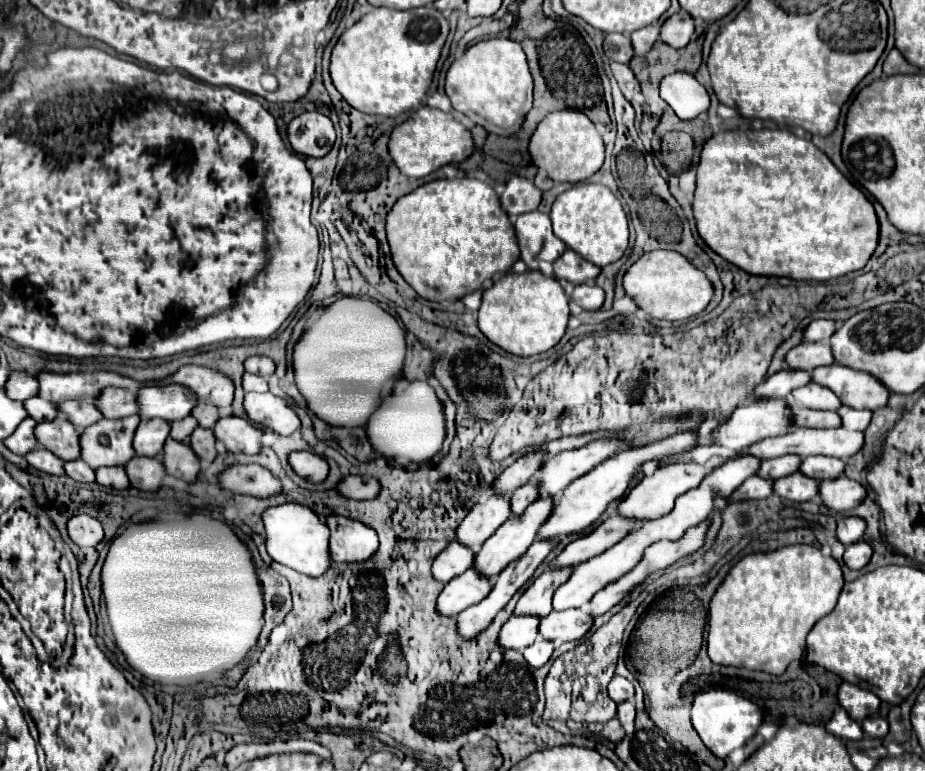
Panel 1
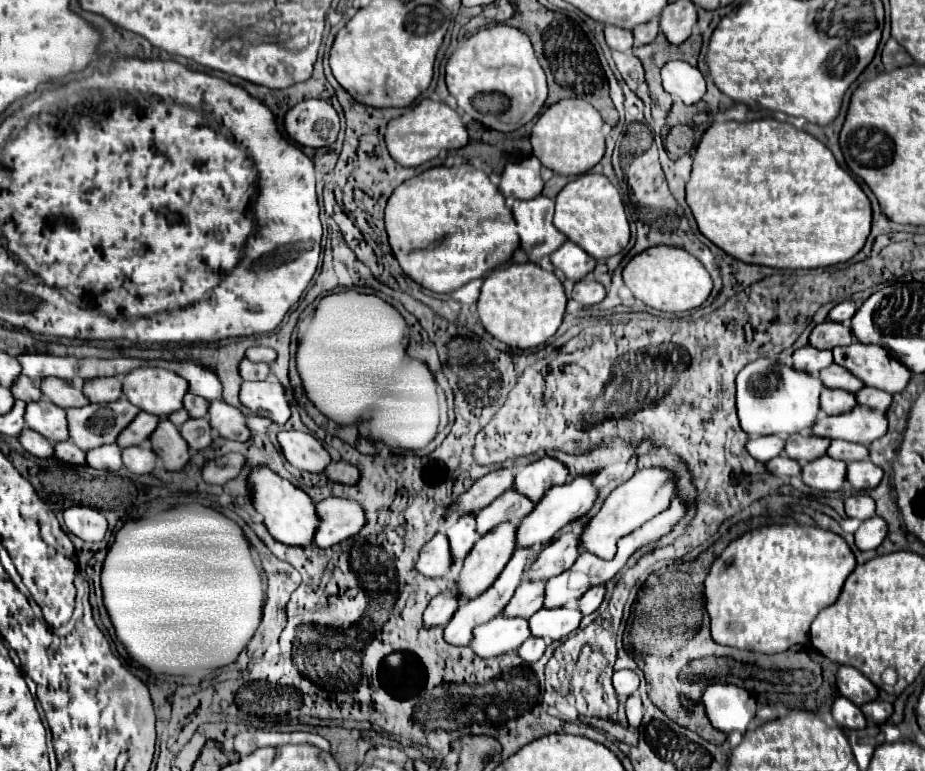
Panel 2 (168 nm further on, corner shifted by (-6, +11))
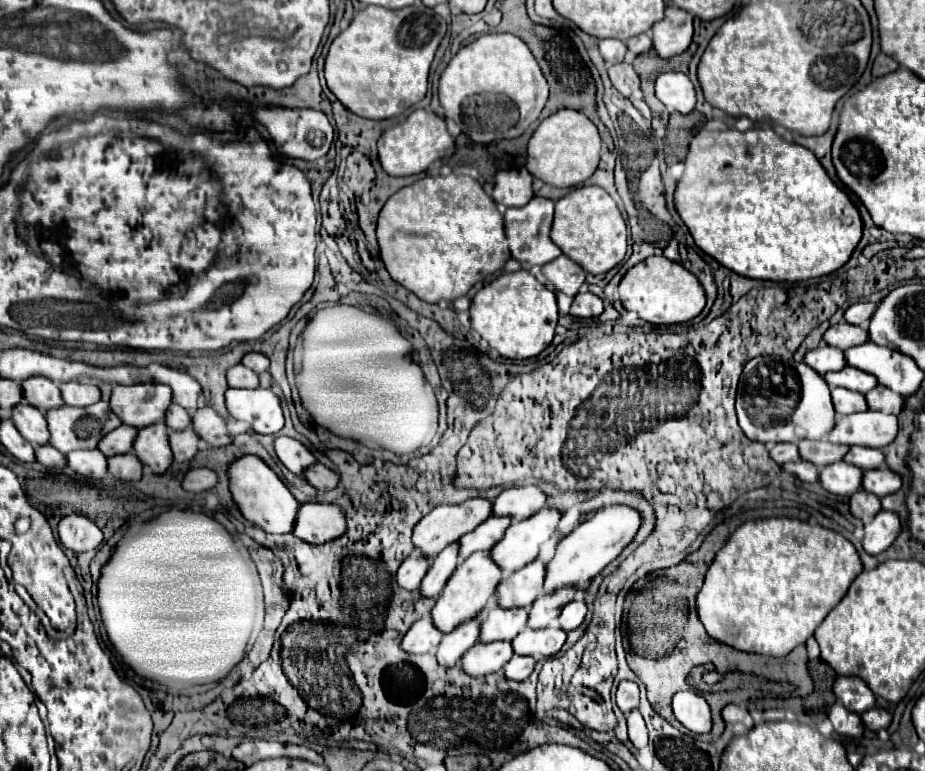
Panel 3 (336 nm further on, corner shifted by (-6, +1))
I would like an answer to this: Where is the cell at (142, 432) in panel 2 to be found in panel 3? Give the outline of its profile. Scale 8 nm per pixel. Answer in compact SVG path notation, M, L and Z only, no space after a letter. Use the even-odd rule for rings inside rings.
M122 424L120 428L116 428L114 432L110 432L110 436L106 436L102 440L102 444L98 444L98 448L104 452L104 456L112 458L116 454L126 454L130 452L130 448L134 446L134 440L138 436L138 430L136 426L128 426L128 424Z

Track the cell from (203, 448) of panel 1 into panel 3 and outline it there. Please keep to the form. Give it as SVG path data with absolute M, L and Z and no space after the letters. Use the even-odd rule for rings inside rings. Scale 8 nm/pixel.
M186 428L182 432L170 432L170 448L176 462L188 462L198 454L198 442L200 438L192 428Z

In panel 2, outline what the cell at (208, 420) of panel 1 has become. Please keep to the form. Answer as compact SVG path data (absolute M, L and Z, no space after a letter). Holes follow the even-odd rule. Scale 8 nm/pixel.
M186 394L182 404L184 404L184 410L190 414L190 418L206 418L206 414L208 414L208 402L200 396Z

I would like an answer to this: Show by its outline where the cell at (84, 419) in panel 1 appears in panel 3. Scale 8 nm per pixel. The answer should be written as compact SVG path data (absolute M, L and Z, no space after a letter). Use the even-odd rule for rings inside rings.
M40 376L30 378L30 380L22 382L22 388L24 388L24 398L28 400L28 404L32 404L34 408L38 408L42 412L64 406L60 388L50 380L44 380Z

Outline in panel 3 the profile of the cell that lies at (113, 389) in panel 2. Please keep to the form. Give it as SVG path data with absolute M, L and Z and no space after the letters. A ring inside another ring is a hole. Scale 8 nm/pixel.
M66 382L60 386L62 398L68 406L90 406L102 398L100 388L94 382Z

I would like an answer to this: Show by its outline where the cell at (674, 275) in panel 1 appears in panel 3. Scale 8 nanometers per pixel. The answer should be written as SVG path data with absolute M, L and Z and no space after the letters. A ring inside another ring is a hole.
M650 256L644 262L632 266L618 286L620 302L626 310L638 312L638 316L652 324L680 324L696 318L706 306L706 292L698 278L682 264L664 256Z

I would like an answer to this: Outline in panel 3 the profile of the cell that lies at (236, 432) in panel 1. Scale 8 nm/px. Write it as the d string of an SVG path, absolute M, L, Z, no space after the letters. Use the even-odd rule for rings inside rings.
M210 406L198 408L198 412L194 412L192 428L198 432L198 436L202 440L206 440L212 446L228 446L228 444L232 444L226 422Z

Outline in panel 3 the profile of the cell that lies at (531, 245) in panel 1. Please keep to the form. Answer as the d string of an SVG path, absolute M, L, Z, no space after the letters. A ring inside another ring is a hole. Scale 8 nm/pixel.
M532 198L524 208L506 210L504 226L506 226L506 238L510 242L510 252L512 258L518 260L524 270L530 270L532 266L544 266L562 254L562 250L558 250L558 246L550 238L552 214L554 214L554 202L548 198Z

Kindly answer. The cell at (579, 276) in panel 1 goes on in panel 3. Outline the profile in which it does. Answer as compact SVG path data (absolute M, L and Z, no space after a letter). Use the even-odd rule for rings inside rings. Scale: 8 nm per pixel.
M560 256L554 262L548 262L542 268L542 274L548 282L554 284L556 290L568 296L574 296L586 280L586 270L580 264L574 264L574 260L570 260L568 256Z

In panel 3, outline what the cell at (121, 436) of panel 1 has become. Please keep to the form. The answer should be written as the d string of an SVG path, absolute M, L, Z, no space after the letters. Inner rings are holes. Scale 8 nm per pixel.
M98 402L92 404L90 408L74 408L74 406L54 408L46 414L46 418L50 428L50 444L58 448L62 454L68 454L72 450L94 450L108 432L122 426L122 420L112 412L108 402Z

